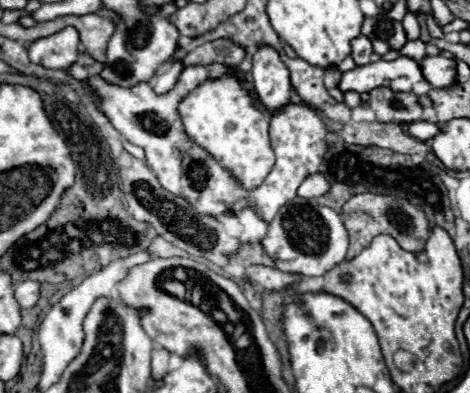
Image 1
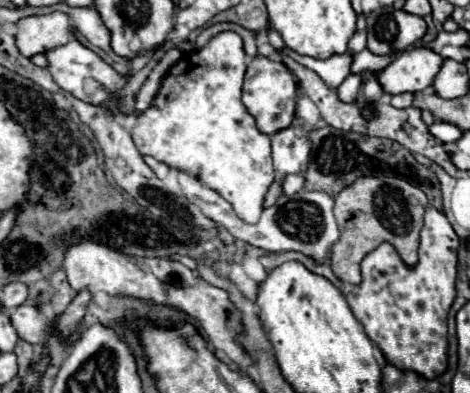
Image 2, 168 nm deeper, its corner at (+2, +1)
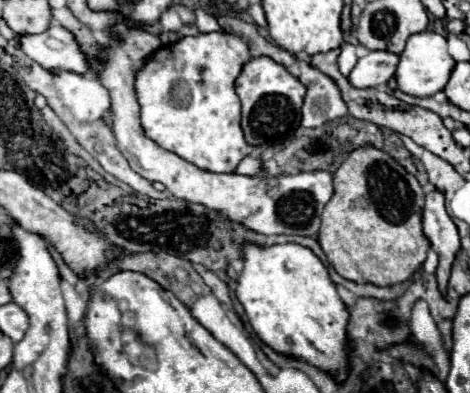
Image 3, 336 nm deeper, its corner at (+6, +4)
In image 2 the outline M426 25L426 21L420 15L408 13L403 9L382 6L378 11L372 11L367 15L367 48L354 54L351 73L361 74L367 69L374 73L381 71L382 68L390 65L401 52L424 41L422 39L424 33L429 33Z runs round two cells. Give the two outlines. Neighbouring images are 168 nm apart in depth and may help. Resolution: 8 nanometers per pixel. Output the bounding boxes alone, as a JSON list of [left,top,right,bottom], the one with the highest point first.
[[367,6,426,55],[351,48,397,74]]

